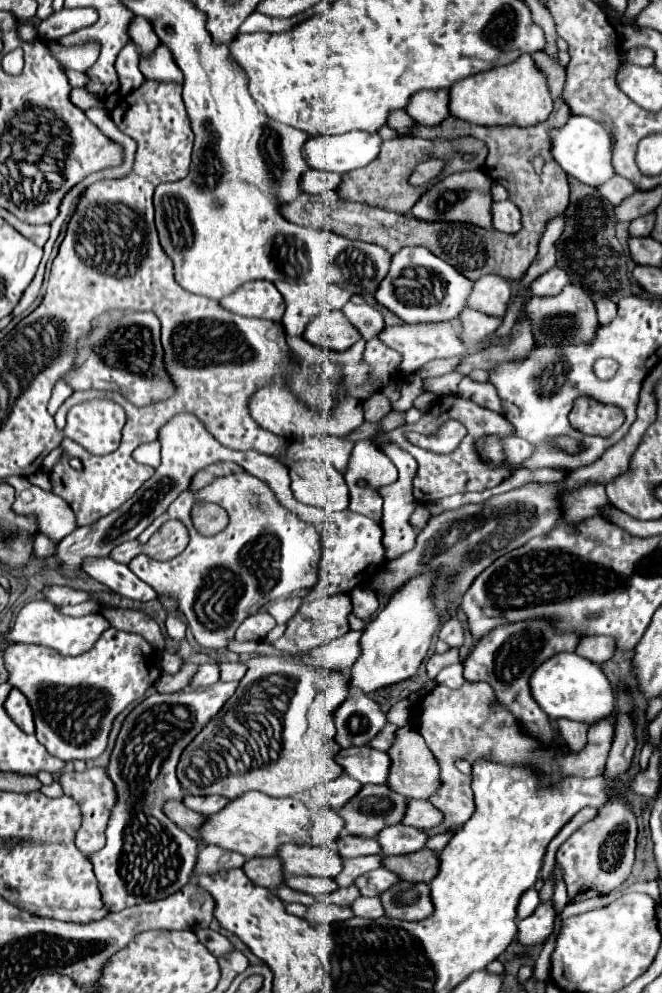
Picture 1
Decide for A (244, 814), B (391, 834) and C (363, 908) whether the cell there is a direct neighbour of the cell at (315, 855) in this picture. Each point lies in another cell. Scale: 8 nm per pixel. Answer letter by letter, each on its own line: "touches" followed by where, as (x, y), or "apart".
A: touches (285, 843)
B: apart
C: apart

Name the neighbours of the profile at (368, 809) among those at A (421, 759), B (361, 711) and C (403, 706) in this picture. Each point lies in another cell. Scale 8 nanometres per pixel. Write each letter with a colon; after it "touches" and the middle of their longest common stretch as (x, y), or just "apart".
A: touches (395, 791)
B: apart
C: apart

